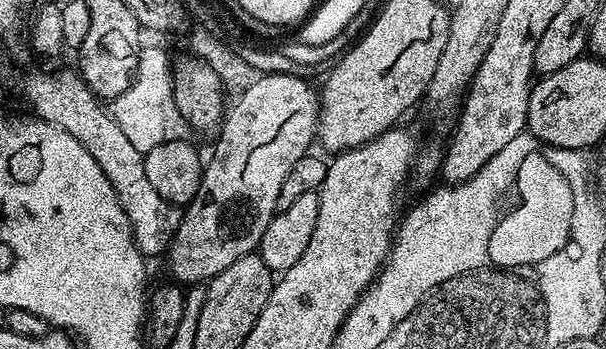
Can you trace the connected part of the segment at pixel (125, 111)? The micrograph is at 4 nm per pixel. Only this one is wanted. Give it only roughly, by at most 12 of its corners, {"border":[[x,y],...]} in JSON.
{"border":[[143,45],[116,124],[144,156],[187,137],[171,59]]}

